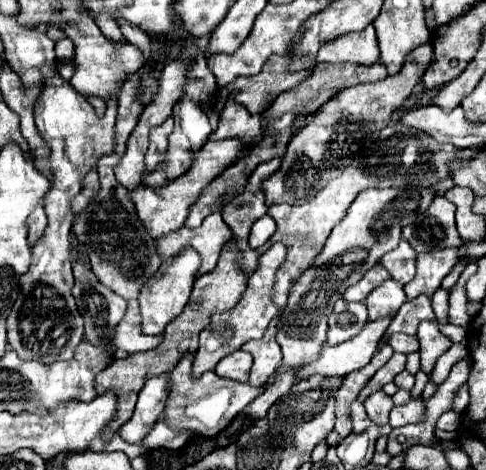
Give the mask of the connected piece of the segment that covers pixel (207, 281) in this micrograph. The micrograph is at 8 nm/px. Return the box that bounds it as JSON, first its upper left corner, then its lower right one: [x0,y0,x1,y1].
[95,239,247,431]

